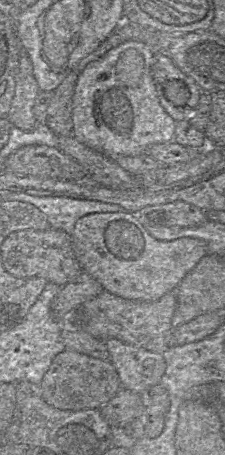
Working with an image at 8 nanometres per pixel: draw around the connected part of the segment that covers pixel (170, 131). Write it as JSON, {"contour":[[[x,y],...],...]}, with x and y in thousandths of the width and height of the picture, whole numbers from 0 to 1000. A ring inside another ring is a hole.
{"contour":[[[556,90],[396,138],[347,165],[320,215],[324,301],[489,347],[604,343],[707,314],[773,310],[782,266],[724,240],[676,171],[689,121],[618,90]]]}

